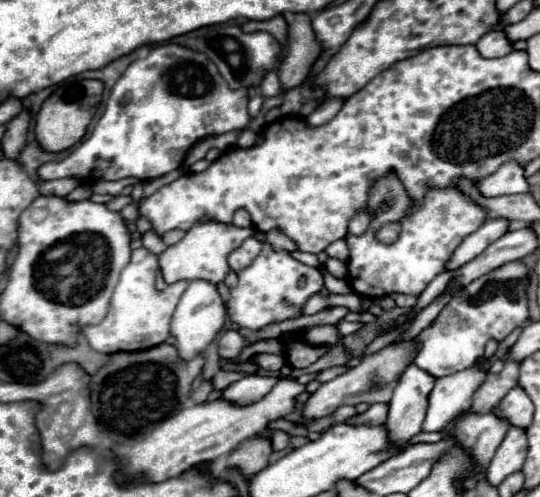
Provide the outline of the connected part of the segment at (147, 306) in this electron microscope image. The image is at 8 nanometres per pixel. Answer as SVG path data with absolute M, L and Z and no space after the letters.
M146 248L134 250L130 264L122 270L120 282L110 298L108 314L96 326L84 326L80 332L88 338L88 344L96 352L134 352L148 350L162 344L170 336L172 312L188 286L188 280L174 282L166 290L156 290L156 270L158 258Z

